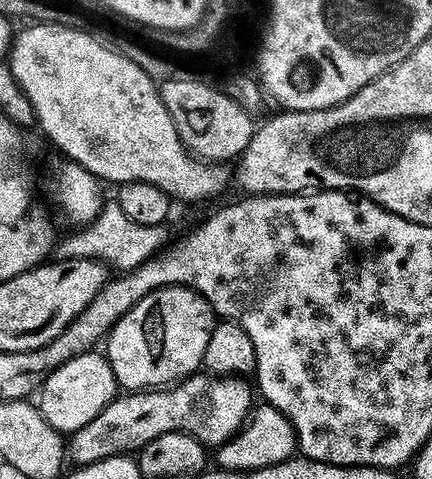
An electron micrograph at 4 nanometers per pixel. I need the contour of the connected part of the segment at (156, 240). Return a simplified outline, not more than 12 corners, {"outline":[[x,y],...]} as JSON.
{"outline":[[116,201],[53,245],[56,261],[99,260],[120,272],[151,259],[163,225],[131,221]]}

